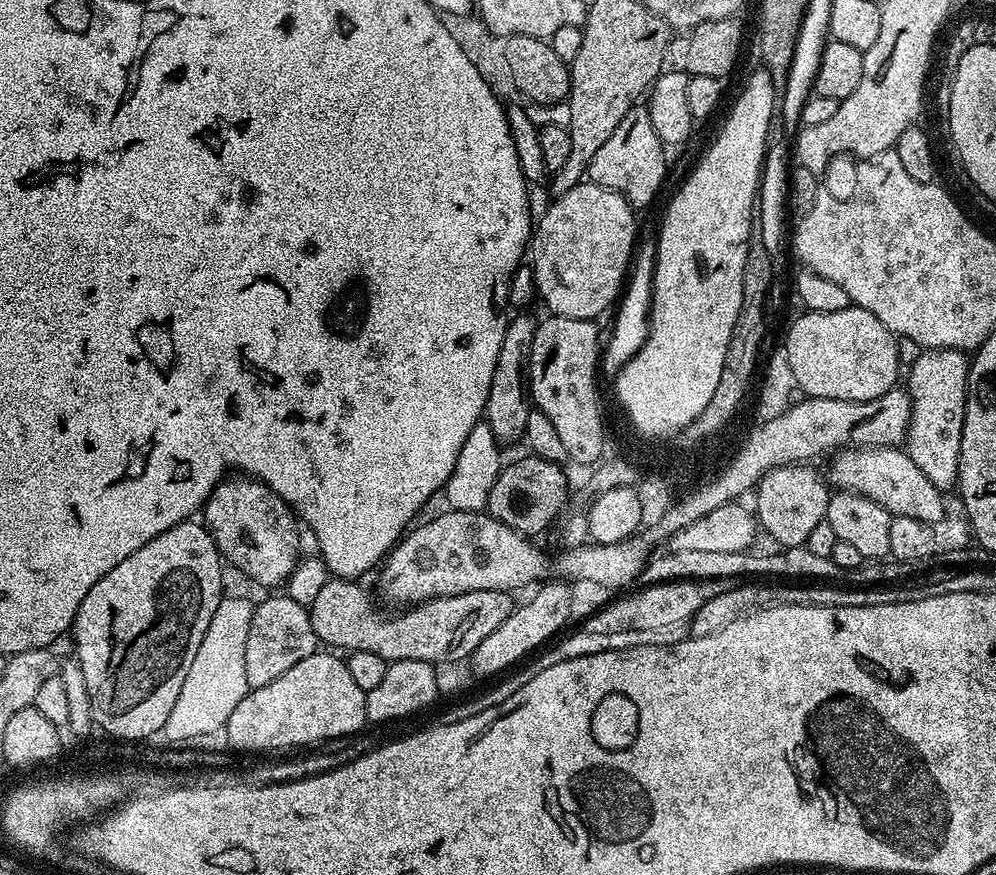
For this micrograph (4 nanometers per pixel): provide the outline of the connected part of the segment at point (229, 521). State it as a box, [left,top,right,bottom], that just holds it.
[202,474,300,590]

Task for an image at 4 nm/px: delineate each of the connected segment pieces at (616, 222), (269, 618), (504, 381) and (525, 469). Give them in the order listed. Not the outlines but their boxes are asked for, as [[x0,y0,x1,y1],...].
[[530,182,638,320],[244,594,318,689],[484,314,538,441],[486,454,570,538]]

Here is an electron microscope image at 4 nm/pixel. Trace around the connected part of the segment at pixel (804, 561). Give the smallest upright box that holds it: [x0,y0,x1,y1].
[639,545,845,584]

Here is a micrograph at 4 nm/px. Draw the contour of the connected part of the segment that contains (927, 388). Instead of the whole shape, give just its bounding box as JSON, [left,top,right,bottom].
[906,348,969,490]

